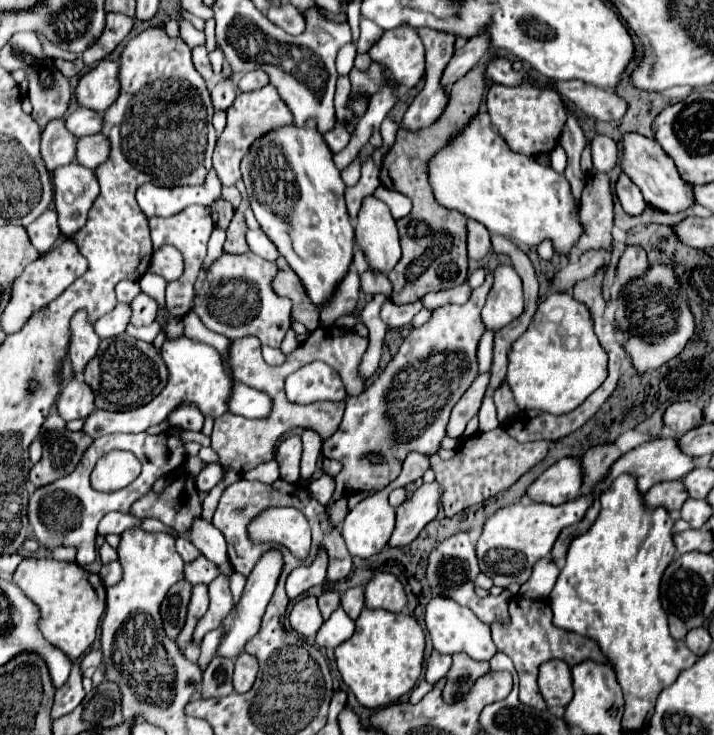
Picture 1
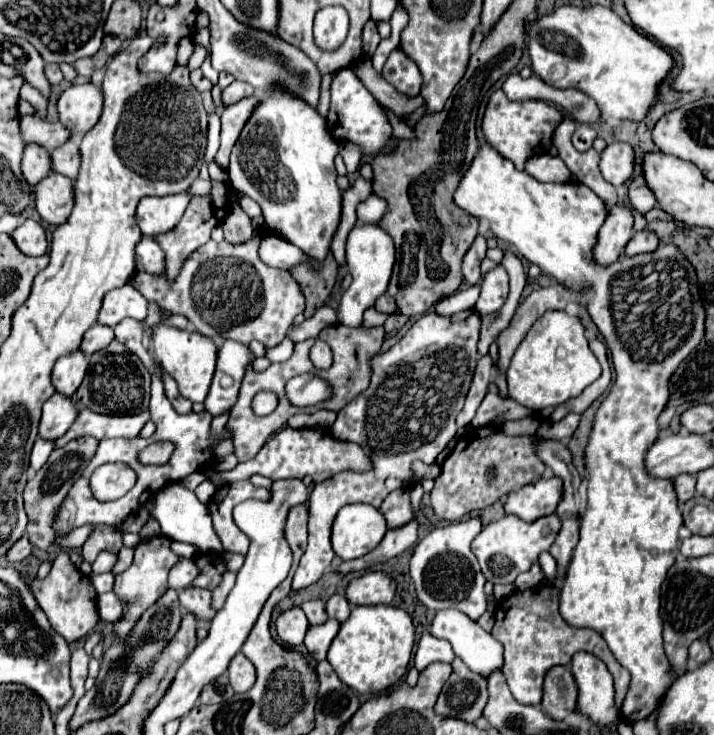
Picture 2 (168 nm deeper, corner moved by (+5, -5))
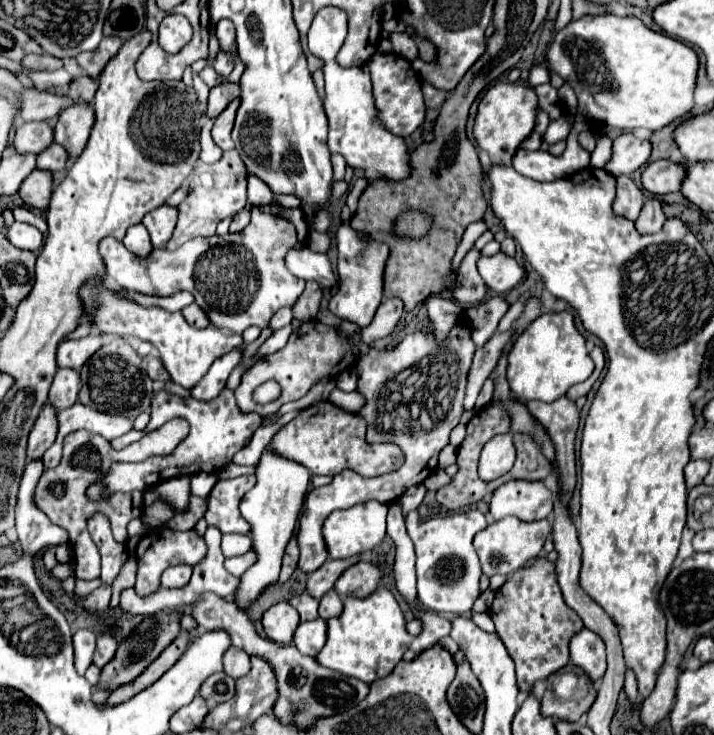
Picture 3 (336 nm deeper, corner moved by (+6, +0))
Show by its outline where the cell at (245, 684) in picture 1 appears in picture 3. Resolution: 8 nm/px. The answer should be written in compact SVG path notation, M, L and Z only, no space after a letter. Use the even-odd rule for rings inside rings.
M231 646L225 656L223 656L223 668L225 668L225 674L231 676L231 678L241 678L245 676L249 670L251 670L251 662L249 662L249 654L241 648L235 648Z

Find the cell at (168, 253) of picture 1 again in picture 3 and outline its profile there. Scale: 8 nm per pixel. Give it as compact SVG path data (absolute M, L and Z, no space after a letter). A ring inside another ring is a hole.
M143 224L131 226L123 238L123 244L127 250L131 250L137 256L149 256L153 252L151 240L149 240L149 232Z

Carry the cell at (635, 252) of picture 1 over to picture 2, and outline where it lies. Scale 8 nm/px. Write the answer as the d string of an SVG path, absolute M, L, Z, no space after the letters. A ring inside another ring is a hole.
M638 231L626 245L626 255L634 257L638 253L652 253L658 247L658 239L650 231Z

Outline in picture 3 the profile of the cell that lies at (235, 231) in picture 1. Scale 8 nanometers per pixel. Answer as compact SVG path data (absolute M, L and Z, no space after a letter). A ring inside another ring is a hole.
M241 210L239 214L233 216L233 222L231 222L229 232L241 232L247 224L249 224L249 210Z

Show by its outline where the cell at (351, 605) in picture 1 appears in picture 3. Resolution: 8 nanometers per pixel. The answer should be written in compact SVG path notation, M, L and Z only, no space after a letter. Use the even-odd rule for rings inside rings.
M329 590L329 592L321 598L321 602L319 602L319 616L321 616L323 620L333 618L333 616L339 616L341 610L343 610L343 602L341 602L341 598L339 598L339 594L337 594L335 590Z

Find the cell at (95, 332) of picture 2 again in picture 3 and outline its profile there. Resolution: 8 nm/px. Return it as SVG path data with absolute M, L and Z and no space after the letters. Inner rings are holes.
M89 334L79 340L61 342L57 348L57 366L79 370L93 356L93 352L101 348L101 344L103 344L101 334Z

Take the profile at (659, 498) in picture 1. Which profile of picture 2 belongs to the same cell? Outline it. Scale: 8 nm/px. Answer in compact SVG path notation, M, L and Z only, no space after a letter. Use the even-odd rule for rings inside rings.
M680 475L676 479L672 479L674 483L674 491L678 497L678 503L684 505L688 499L694 497L694 485L696 485L696 475Z

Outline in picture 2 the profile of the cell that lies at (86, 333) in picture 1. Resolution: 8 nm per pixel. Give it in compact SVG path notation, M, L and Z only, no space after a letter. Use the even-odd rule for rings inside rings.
M80 349L74 353L68 353L66 357L60 357L60 361L54 365L54 371L52 371L52 381L56 391L66 397L72 397L78 385L82 383L86 369L88 369L88 359Z

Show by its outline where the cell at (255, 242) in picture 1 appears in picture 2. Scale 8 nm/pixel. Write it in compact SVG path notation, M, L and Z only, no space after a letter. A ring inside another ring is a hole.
M266 233L266 237L262 237L258 253L266 265L278 269L288 269L290 265L302 263L306 259L306 255L298 247L290 245L288 241L282 241L280 237L274 237L272 233Z

